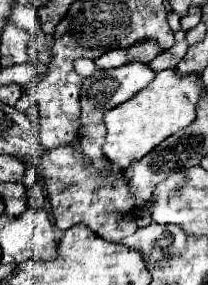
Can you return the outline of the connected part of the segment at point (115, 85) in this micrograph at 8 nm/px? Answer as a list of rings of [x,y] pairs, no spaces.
[[[128,63],[124,67],[116,67],[116,69],[108,69],[108,71],[94,71],[90,77],[84,79],[82,89],[80,89],[80,107],[82,107],[82,125],[80,125],[80,147],[84,151],[84,155],[88,155],[90,159],[94,159],[94,164],[98,172],[102,175],[108,174],[106,171],[107,159],[102,153],[102,145],[104,145],[104,113],[112,107],[118,107],[120,103],[128,101],[130,97],[134,97],[140,89],[144,89],[154,77],[154,71],[144,65],[144,63]]]

